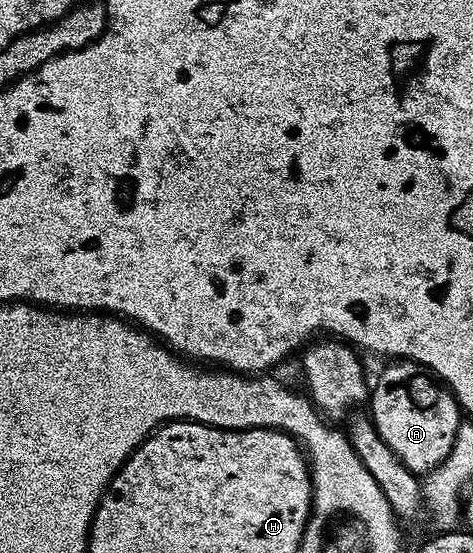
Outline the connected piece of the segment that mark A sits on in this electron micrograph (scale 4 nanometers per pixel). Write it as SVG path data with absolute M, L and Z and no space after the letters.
M398 359L387 365L390 366L379 375L378 382L375 385L373 382L369 390L368 416L374 422L380 439L384 439L384 443L396 451L404 467L416 475L422 475L434 466L441 465L450 453L456 432L453 415L446 413L451 402L443 386L418 362Z

